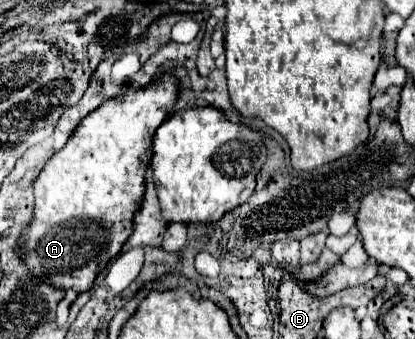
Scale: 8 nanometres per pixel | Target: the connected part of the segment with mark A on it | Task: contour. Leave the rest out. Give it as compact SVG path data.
M163 75L161 79L157 79L155 83L151 83L149 87L143 87L143 89L129 89L127 95L123 97L123 101L117 101L117 99L109 99L107 103L103 103L99 109L95 109L91 115L87 115L87 119L83 119L83 123L79 123L79 127L73 131L71 139L67 141L67 145L63 149L59 149L43 167L43 171L39 173L37 181L35 181L35 209L33 209L33 221L29 227L23 229L23 235L21 235L21 241L19 241L19 255L21 259L27 263L27 269L35 275L35 277L47 277L51 281L51 285L55 289L73 289L75 293L85 293L93 287L93 281L95 277L107 267L107 263L111 259L115 259L119 253L121 253L121 247L125 245L125 241L129 239L129 235L133 233L133 213L139 209L139 203L141 203L141 195L145 193L145 169L147 169L147 163L151 161L151 155L153 155L153 149L151 149L151 141L153 141L153 135L157 131L157 127L167 119L167 113L171 113L173 105L177 101L177 79L171 77L171 75Z

